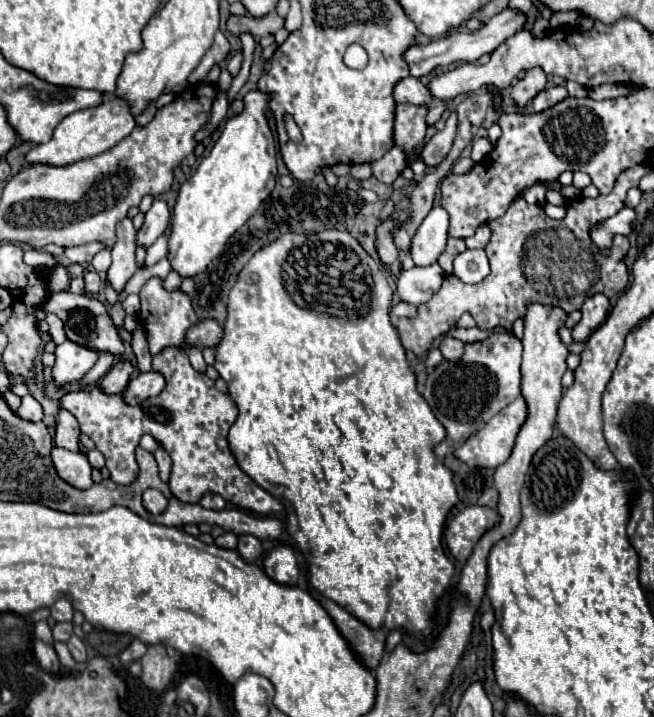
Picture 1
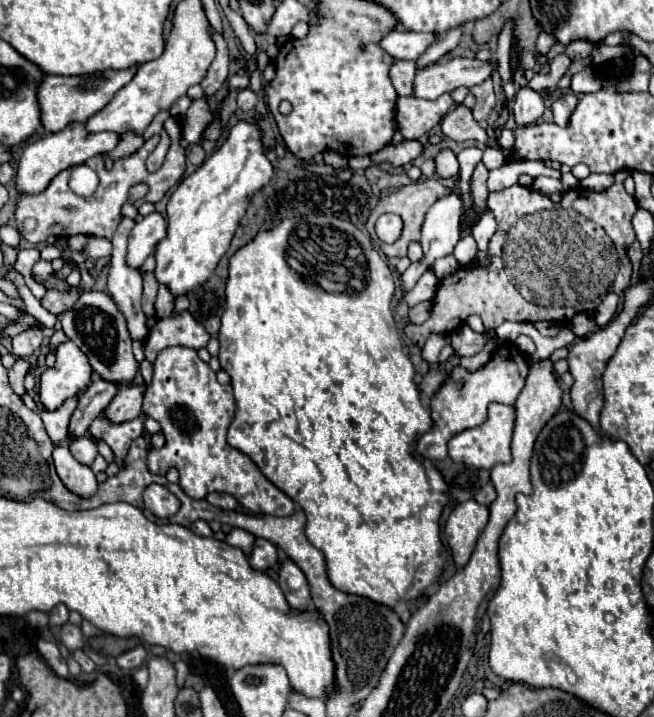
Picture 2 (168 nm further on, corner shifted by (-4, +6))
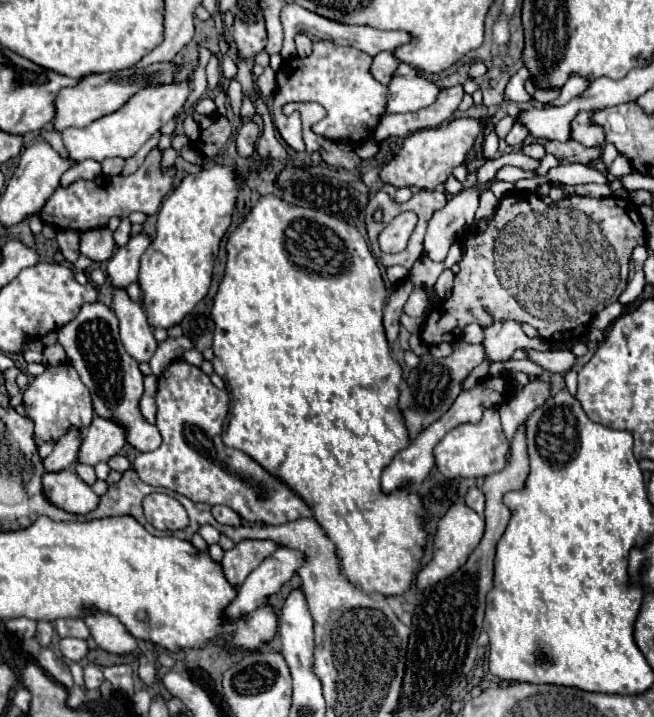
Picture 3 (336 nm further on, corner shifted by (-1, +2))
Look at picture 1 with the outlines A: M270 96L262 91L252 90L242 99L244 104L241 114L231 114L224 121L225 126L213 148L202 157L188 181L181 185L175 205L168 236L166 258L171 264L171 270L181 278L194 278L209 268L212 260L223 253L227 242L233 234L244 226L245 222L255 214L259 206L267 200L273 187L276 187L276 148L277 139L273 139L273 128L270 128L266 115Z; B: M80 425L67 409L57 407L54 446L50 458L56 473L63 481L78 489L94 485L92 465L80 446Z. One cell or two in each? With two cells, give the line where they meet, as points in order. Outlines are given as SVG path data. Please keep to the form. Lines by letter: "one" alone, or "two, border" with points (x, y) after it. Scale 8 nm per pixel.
A: one
B: two, border (55, 445), (73, 451), (82, 451)

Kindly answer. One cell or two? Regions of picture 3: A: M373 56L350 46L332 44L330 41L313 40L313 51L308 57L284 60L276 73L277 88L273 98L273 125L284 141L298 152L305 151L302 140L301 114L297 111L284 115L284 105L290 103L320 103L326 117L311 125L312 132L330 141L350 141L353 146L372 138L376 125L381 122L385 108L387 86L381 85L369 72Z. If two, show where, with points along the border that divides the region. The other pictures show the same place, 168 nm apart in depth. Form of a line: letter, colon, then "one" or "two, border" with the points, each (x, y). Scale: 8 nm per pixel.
A: one

